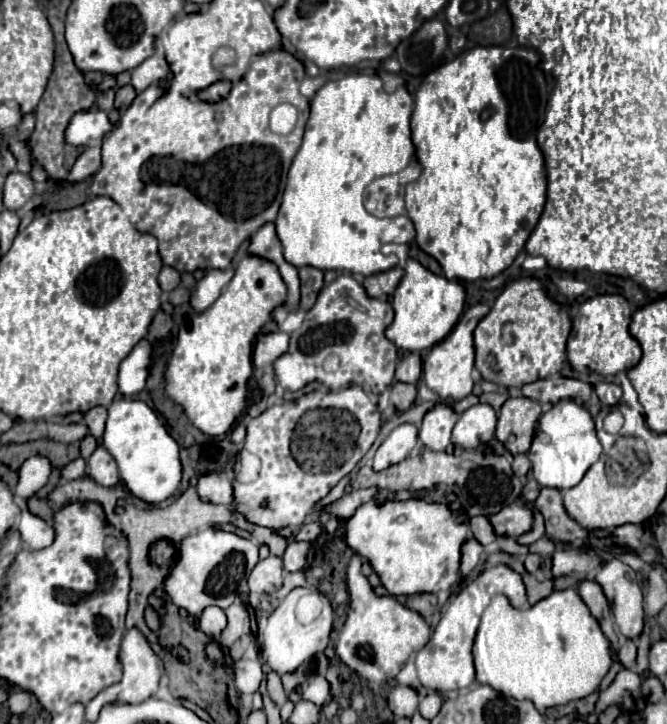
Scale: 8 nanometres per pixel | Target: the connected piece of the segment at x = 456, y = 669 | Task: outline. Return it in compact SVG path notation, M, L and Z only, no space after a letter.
M494 565L494 567L484 567L468 585L464 585L454 599L448 601L440 623L436 625L430 641L418 651L416 655L416 667L418 667L418 677L420 683L430 689L430 691L456 691L472 685L474 681L474 661L472 661L472 639L476 635L480 617L484 609L490 605L490 599L494 595L506 595L514 607L526 605L526 587L522 577L510 569L508 565Z

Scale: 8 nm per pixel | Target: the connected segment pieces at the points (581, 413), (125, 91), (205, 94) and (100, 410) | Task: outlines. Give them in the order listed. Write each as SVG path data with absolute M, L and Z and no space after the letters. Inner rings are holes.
M562 399L554 403L550 411L542 413L542 417L538 419L528 457L532 461L534 477L540 485L570 489L576 483L580 483L588 467L600 459L600 453L602 453L602 445L596 437L594 417L588 413L588 409L582 403L574 399Z
M124 85L124 87L120 87L118 91L116 91L116 109L122 113L130 103L132 103L132 99L136 97L136 91L134 91L134 87L132 85Z
M218 81L218 83L210 85L208 89L204 89L202 93L198 93L198 97L206 99L206 103L218 103L218 101L222 101L222 99L228 97L230 89L232 89L230 81Z
M94 407L88 413L84 413L84 423L90 431L90 435L100 437L104 433L104 423L106 423L106 407Z

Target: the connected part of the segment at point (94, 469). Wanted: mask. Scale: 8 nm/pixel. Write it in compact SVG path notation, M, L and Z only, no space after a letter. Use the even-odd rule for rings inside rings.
M102 445L96 447L96 451L90 455L86 467L88 467L88 475L104 487L114 487L120 483L116 461L114 461L114 457L110 457L108 449Z

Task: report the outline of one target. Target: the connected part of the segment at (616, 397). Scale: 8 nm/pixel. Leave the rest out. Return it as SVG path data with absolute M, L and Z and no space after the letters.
M598 381L598 383L594 385L594 389L596 389L596 395L600 397L600 401L602 401L604 405L616 405L616 403L622 399L622 389L620 389L620 385L616 385L616 383Z

